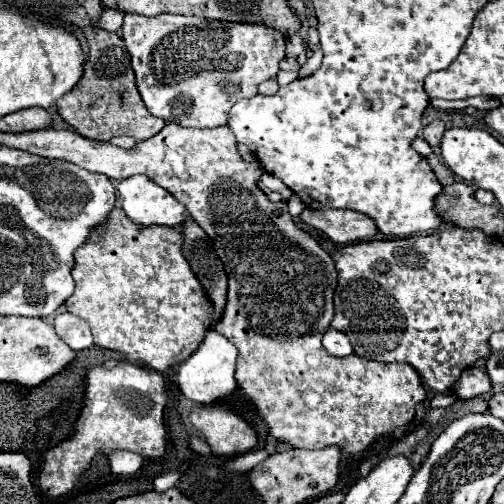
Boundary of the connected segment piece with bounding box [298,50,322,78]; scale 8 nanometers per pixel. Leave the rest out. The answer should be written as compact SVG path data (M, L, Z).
M314 50L314 54L312 54L312 56L306 60L306 64L298 70L300 78L306 78L306 76L314 74L314 72L320 68L320 64L322 64L322 50Z

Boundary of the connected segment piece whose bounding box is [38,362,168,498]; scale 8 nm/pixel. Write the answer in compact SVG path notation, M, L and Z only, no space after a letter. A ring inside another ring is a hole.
M122 362L118 368L108 370L106 366L94 366L84 376L84 404L80 408L80 414L74 422L72 434L62 440L56 448L50 448L44 456L44 466L38 478L38 486L43 496L47 498L58 498L80 484L80 476L90 468L90 462L96 454L110 456L116 450L130 450L140 454L144 460L162 460L166 452L166 430L164 430L164 406L168 402L164 378L156 370L148 370L142 366L134 366L130 362Z

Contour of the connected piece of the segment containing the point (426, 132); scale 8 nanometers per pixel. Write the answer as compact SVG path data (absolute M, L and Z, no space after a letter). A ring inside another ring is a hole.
M434 120L434 122L430 122L428 126L424 126L422 136L424 136L424 140L426 140L432 148L436 148L436 146L440 144L440 140L442 140L444 128L446 128L446 126L444 126L442 120Z

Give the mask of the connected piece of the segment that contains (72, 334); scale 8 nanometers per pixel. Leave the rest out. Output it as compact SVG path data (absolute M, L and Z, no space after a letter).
M70 312L58 314L54 318L54 328L56 328L56 334L76 352L84 350L84 348L90 348L94 344L90 326L82 318L78 318Z

